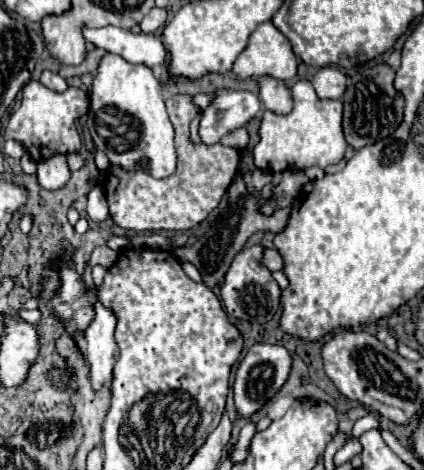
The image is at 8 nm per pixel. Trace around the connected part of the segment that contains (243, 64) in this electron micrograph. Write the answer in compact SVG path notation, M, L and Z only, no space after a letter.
M260 24L248 40L248 46L236 58L232 74L238 80L272 76L278 80L290 80L296 76L298 60L290 48L288 38L272 24Z

